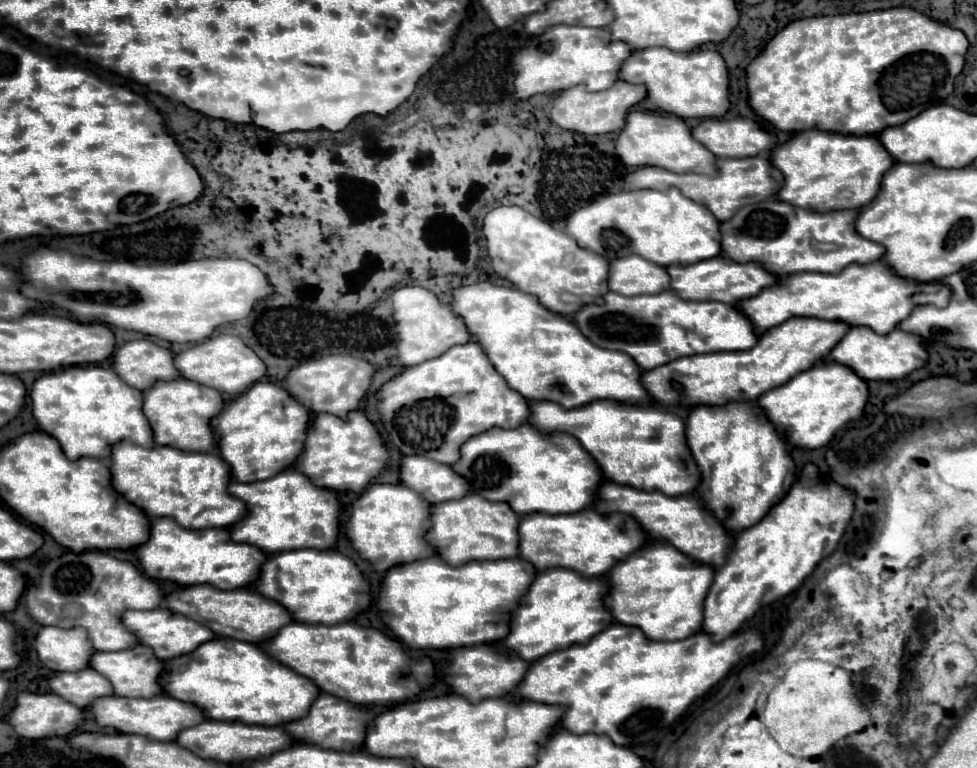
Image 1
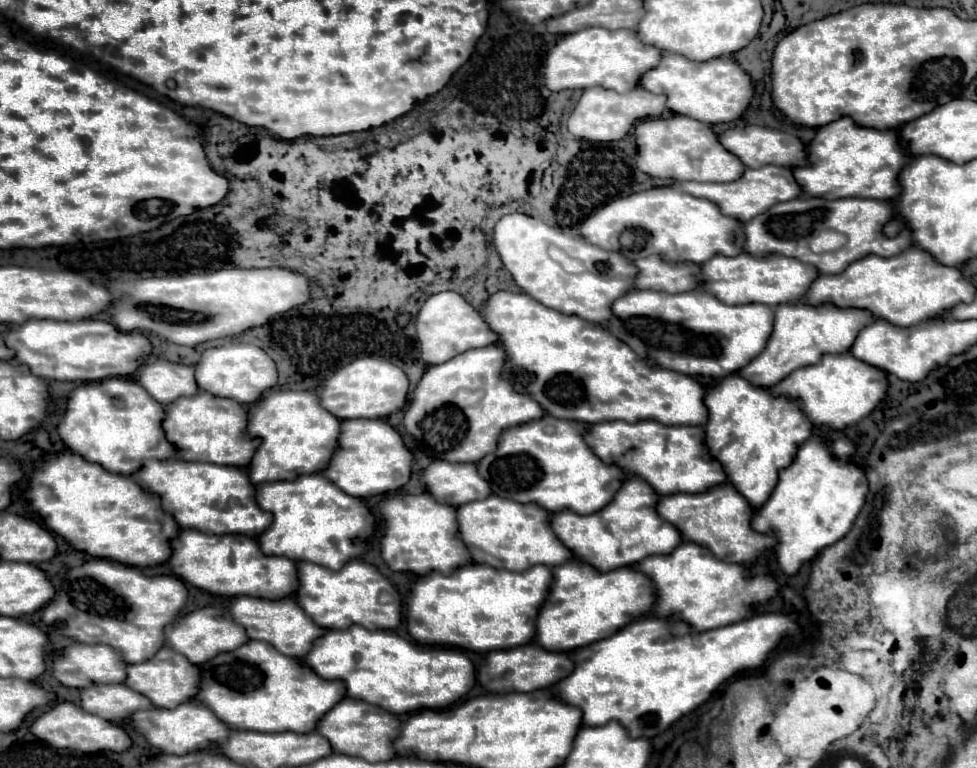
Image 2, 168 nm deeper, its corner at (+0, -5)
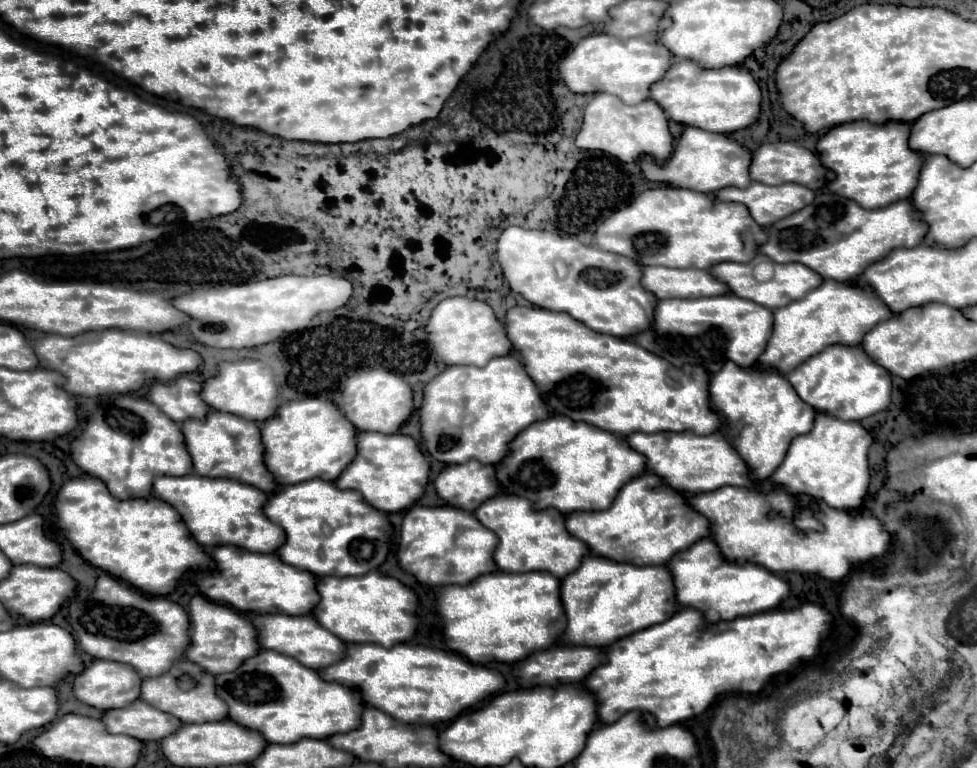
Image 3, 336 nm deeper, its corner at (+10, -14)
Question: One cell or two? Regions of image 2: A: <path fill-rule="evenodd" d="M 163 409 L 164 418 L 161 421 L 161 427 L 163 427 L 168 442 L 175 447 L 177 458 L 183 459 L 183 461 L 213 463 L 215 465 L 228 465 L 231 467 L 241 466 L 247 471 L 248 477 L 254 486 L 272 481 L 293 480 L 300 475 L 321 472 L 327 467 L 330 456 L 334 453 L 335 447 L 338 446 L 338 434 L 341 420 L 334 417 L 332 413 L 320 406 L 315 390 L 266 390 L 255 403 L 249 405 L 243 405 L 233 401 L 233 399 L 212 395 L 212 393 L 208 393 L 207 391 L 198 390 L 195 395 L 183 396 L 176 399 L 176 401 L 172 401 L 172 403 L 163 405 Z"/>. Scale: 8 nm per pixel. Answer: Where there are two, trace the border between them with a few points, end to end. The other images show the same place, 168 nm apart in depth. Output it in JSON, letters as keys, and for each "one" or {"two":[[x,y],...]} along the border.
{"A":{"two":[[246,405],[247,422],[245,434],[249,438],[256,438],[259,442],[245,468]]}}

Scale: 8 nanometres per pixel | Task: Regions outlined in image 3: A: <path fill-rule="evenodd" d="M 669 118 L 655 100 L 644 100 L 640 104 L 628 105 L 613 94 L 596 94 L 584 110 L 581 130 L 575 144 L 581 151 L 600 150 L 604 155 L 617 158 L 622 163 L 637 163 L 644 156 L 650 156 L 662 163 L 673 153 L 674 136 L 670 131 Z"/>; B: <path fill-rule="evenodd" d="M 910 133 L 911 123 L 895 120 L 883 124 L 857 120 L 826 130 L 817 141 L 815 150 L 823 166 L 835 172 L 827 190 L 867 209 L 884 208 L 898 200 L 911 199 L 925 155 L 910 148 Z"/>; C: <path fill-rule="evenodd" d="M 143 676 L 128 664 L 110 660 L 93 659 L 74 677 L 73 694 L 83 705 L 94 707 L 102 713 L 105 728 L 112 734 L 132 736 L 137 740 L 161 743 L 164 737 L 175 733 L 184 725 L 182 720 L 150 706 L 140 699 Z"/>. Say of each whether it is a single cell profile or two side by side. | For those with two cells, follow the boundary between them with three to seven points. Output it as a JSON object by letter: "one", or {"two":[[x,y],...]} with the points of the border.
{"A":"one","B":"one","C":{"two":[[139,699],[125,707],[109,708],[102,713]]}}

